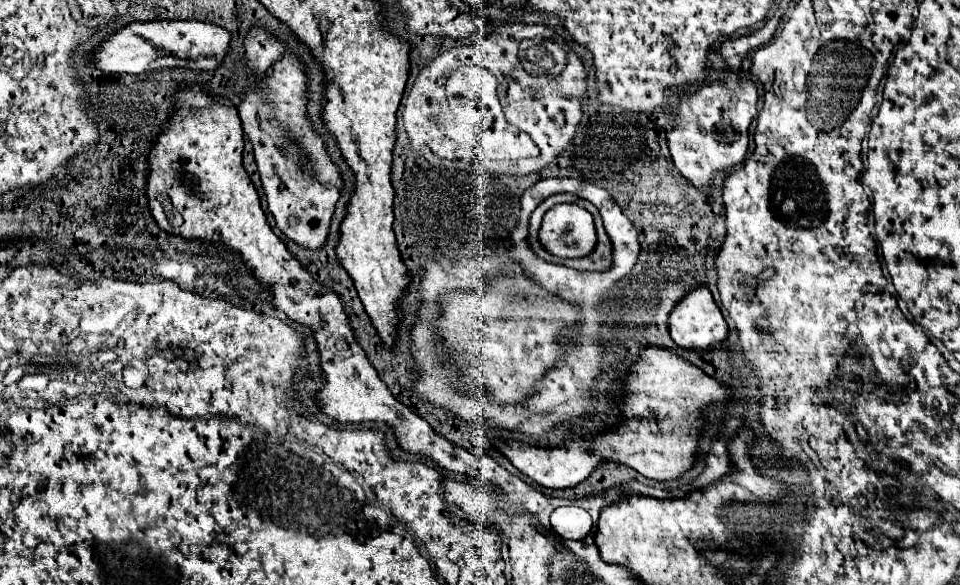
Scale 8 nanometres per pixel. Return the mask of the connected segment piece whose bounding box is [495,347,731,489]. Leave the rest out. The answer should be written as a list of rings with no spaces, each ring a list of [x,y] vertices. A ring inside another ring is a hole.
[[[647,347],[627,377],[627,387],[623,393],[625,419],[617,431],[607,431],[605,435],[597,435],[589,441],[569,441],[553,449],[537,449],[537,445],[519,441],[497,441],[495,445],[523,475],[547,489],[575,487],[589,477],[599,459],[617,459],[653,481],[675,481],[693,469],[705,425],[703,411],[715,403],[727,403],[729,399],[729,385],[717,383],[717,379],[669,353],[669,349]]]

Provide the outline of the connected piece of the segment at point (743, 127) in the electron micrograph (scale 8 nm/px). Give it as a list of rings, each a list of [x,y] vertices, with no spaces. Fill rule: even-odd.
[[[729,73],[723,81],[681,97],[679,107],[673,111],[675,131],[667,133],[675,167],[705,197],[711,197],[711,181],[717,173],[727,171],[745,159],[749,125],[757,115],[757,107],[729,107],[729,103],[733,103],[733,87],[729,87],[729,83],[739,83],[737,73]],[[717,85],[725,85],[727,89],[715,89]]]

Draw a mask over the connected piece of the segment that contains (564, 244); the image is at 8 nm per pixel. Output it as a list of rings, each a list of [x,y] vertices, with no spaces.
[[[575,203],[555,205],[543,217],[539,241],[551,255],[585,257],[597,243],[593,217]]]

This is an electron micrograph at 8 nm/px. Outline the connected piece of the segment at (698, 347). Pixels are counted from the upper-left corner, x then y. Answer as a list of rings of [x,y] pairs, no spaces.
[[[699,287],[697,291],[691,291],[687,295],[687,299],[681,299],[681,303],[671,313],[669,331],[671,331],[671,339],[679,347],[689,349],[689,351],[697,351],[697,353],[705,353],[711,345],[725,341],[729,335],[729,327],[721,315],[719,307],[715,305],[709,289],[705,289],[705,287]]]

